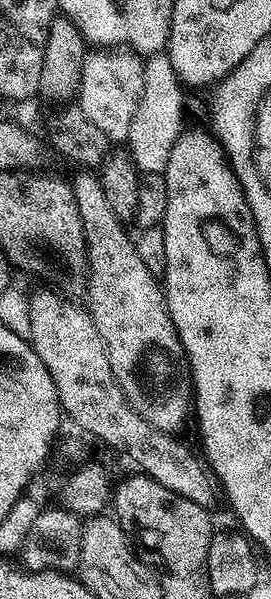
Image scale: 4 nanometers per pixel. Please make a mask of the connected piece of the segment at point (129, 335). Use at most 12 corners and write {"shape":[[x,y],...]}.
{"shape":[[71,183],[88,311],[125,399],[176,433],[191,384],[164,287],[107,202]]}

